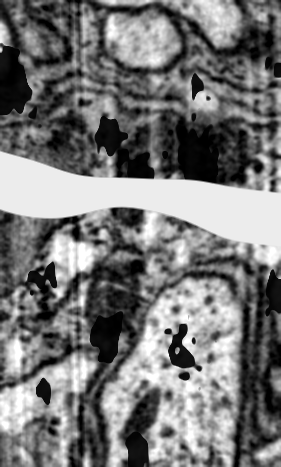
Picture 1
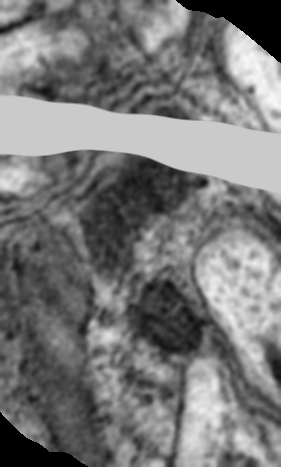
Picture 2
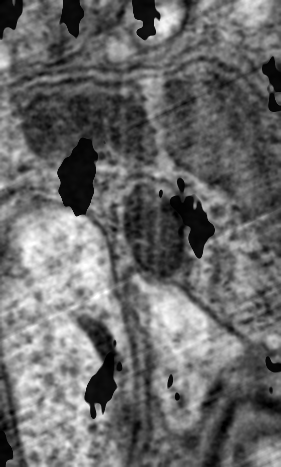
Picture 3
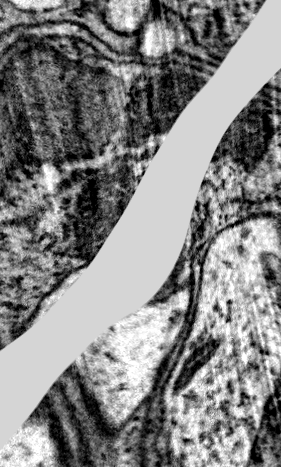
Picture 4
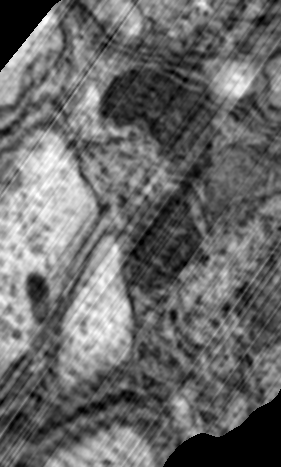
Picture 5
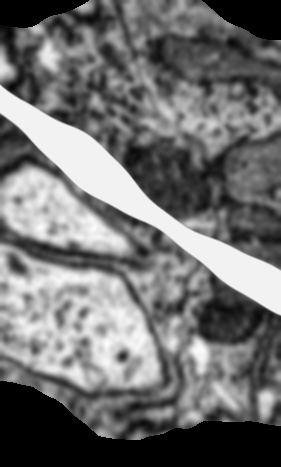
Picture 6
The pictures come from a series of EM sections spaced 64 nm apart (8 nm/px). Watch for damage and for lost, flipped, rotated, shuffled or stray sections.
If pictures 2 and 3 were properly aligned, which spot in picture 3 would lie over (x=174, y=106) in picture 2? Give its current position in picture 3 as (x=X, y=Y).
(x=26, y=122)

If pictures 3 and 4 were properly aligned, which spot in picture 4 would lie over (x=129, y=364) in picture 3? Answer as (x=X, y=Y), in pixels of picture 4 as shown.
(x=160, y=392)

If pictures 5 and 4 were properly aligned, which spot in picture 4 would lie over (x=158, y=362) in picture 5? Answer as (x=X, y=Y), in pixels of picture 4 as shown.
(x=28, y=290)

